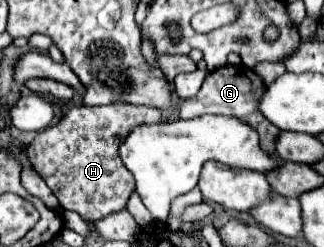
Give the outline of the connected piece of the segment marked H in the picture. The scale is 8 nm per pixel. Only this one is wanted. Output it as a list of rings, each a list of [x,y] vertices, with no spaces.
[[[109,103],[101,107],[71,107],[69,113],[53,127],[41,131],[27,147],[33,169],[55,193],[63,209],[79,213],[85,221],[101,219],[113,211],[125,209],[129,193],[135,189],[133,175],[121,163],[117,147],[123,137],[141,123],[161,121],[155,107],[133,103]]]

